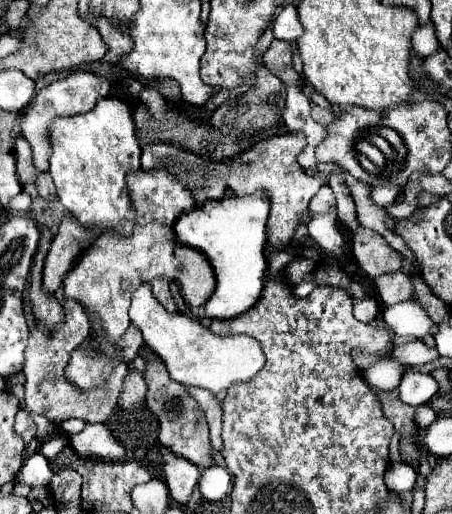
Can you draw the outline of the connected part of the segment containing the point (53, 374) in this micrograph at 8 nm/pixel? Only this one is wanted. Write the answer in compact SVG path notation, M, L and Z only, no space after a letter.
M63 298L61 306L65 312L65 320L59 328L47 330L45 326L35 324L35 328L31 330L29 344L25 348L25 366L23 366L23 374L27 380L25 382L25 406L29 412L43 414L51 422L61 422L67 418L81 418L85 422L105 422L117 404L123 378L127 374L127 364L119 362L109 374L109 378L105 380L105 384L95 390L81 390L73 386L65 378L63 370L71 358L71 352L77 346L81 346L81 342L91 334L91 324L83 306L77 304L73 298Z

